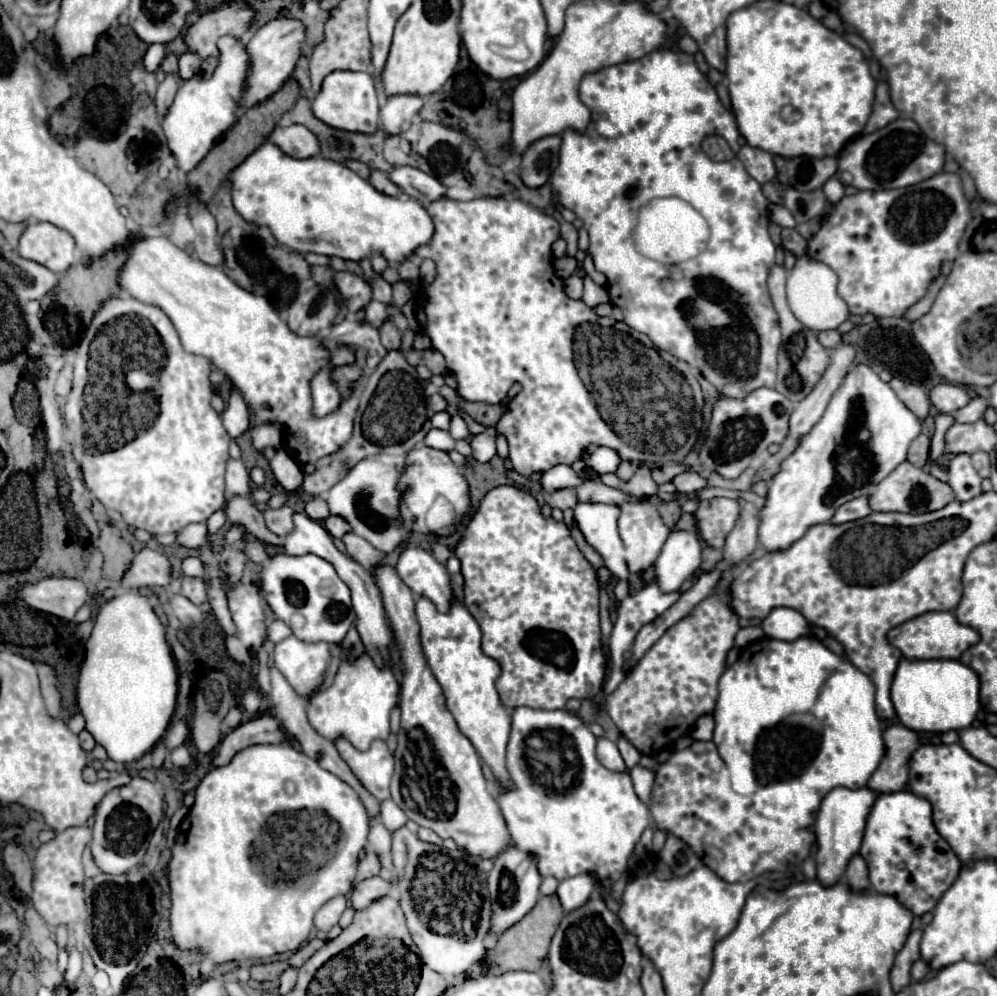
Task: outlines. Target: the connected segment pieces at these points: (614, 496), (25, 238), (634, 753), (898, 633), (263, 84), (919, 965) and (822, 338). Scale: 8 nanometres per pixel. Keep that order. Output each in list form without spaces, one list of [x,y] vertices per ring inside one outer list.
[[[587,480],[585,484],[575,488],[579,500],[599,500],[599,502],[613,502],[621,504],[623,500],[635,500],[635,496],[621,492],[619,488],[609,488],[601,480]]]
[[[29,222],[19,240],[19,254],[63,274],[75,262],[75,240],[67,230],[53,224]]]
[[[623,736],[617,740],[617,748],[619,748],[619,752],[621,752],[621,756],[623,756],[623,760],[625,760],[625,764],[627,764],[629,770],[639,764],[641,752],[631,742],[627,742]]]
[[[925,612],[917,618],[911,618],[903,624],[899,624],[899,628],[893,628],[889,632],[889,642],[893,646],[897,646],[905,658],[909,660],[933,660],[933,658],[951,658],[951,660],[959,660],[961,654],[977,644],[981,640],[979,632],[971,626],[963,626],[957,622],[953,612]]]
[[[277,16],[275,20],[267,22],[257,30],[257,34],[247,42],[247,52],[251,56],[251,80],[247,80],[247,92],[241,102],[243,108],[251,108],[257,102],[259,104],[265,102],[293,76],[293,70],[305,46],[305,38],[307,38],[305,24],[293,16]]]
[[[917,960],[911,966],[911,978],[913,980],[923,980],[925,976],[929,976],[929,972],[931,972],[931,968],[929,968],[929,964],[925,960]]]
[[[827,330],[827,332],[821,332],[819,334],[819,342],[825,346],[825,348],[835,348],[837,344],[843,342],[843,336],[839,330]]]

